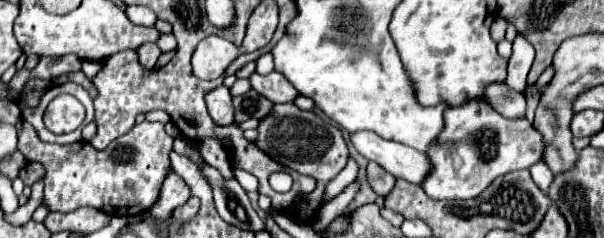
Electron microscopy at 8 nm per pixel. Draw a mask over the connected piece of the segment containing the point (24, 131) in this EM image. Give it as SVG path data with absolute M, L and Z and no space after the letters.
M17 122L17 132L19 132L19 152L31 160L31 162L39 162L45 166L45 192L43 192L43 206L49 208L49 212L73 212L77 208L83 206L91 206L97 210L103 210L109 216L137 216L143 214L145 210L149 210L157 198L159 198L159 190L163 184L163 178L167 174L167 170L171 168L169 164L169 152L173 146L173 138L167 136L163 124L159 122L143 122L137 124L131 132L119 136L117 140L113 140L105 150L95 150L89 142L75 142L75 144L47 144L43 140L39 140L37 130L27 124L27 122Z

